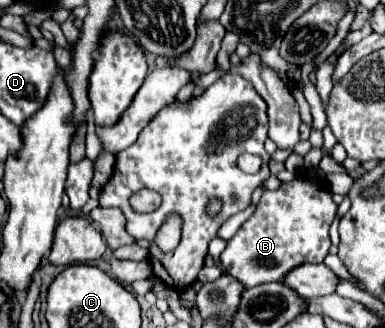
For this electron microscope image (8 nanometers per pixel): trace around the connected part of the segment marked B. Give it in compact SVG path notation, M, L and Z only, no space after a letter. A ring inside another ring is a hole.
M305 171L293 181L283 183L281 189L263 193L257 211L227 243L219 261L229 275L241 279L247 287L279 281L301 263L323 263L331 247L329 225L335 211L337 205L331 199L325 179Z

